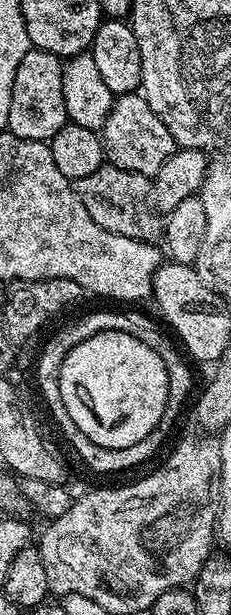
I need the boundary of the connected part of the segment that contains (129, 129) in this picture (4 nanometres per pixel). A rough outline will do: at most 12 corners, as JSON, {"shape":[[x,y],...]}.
{"shape":[[142,94],[118,97],[106,163],[154,178],[177,150]]}

